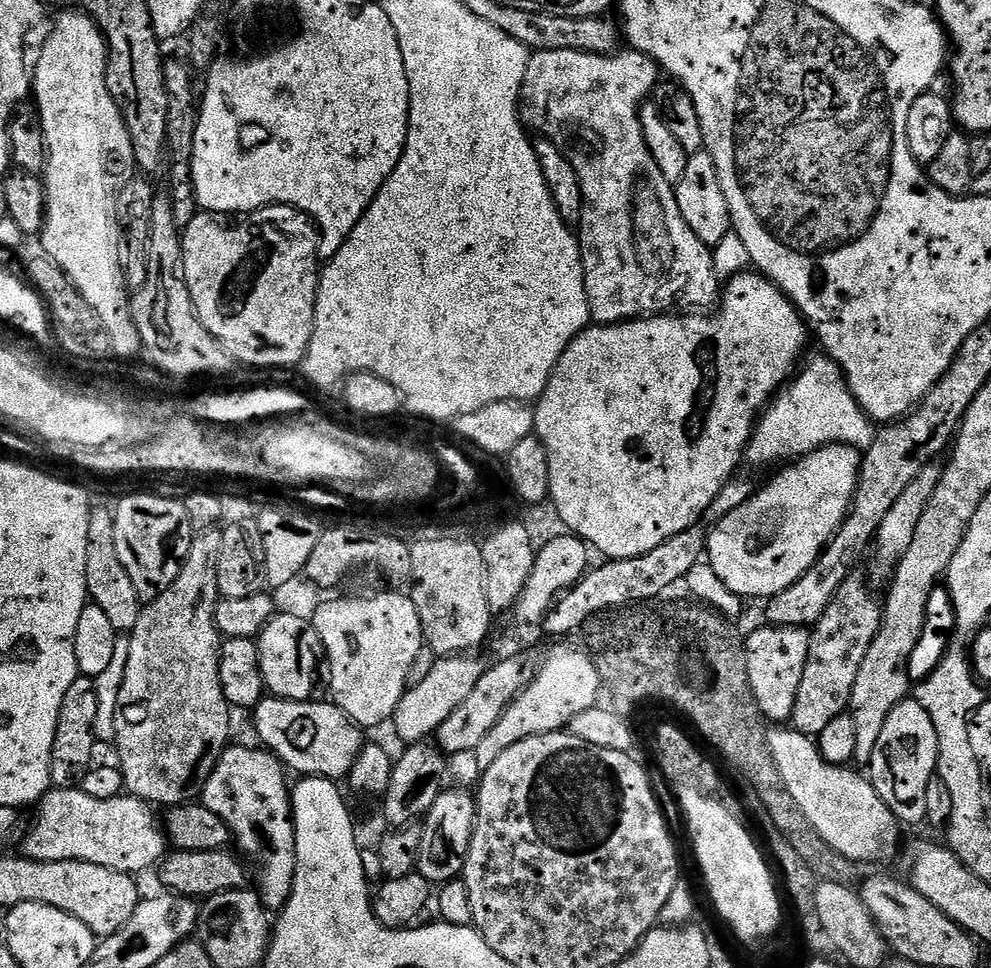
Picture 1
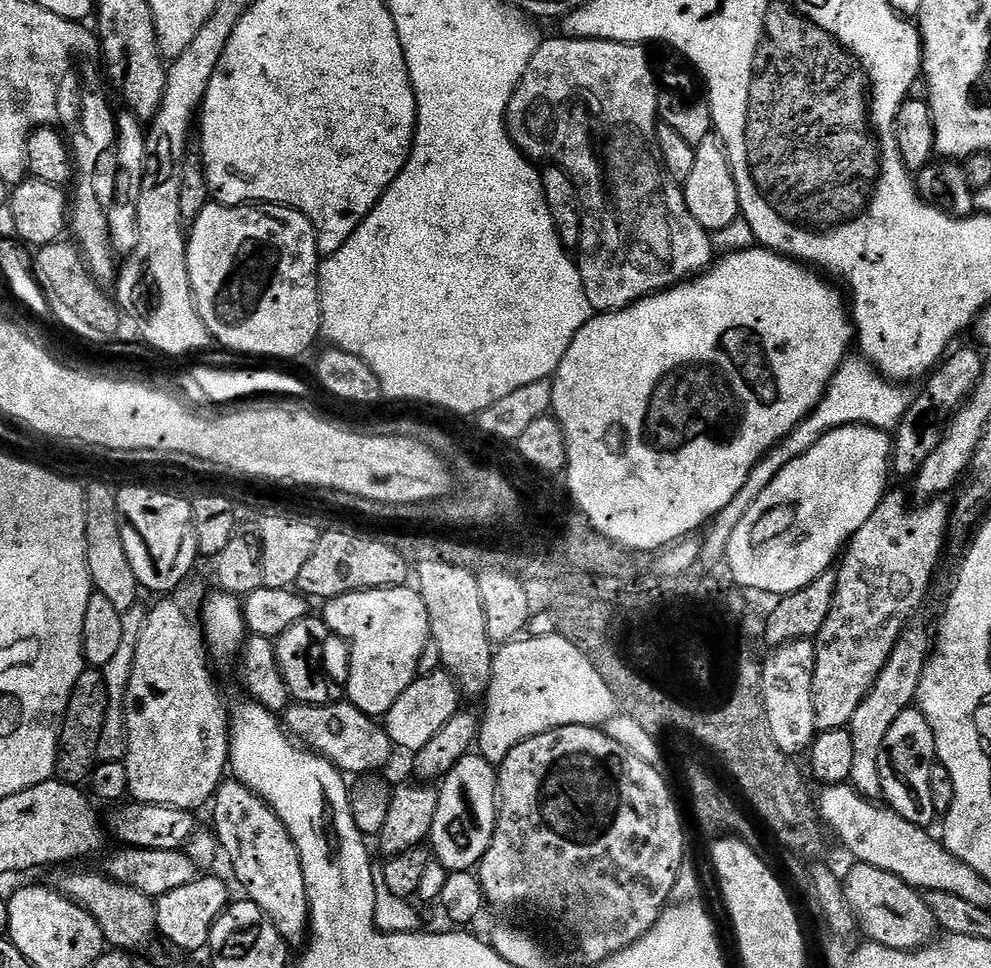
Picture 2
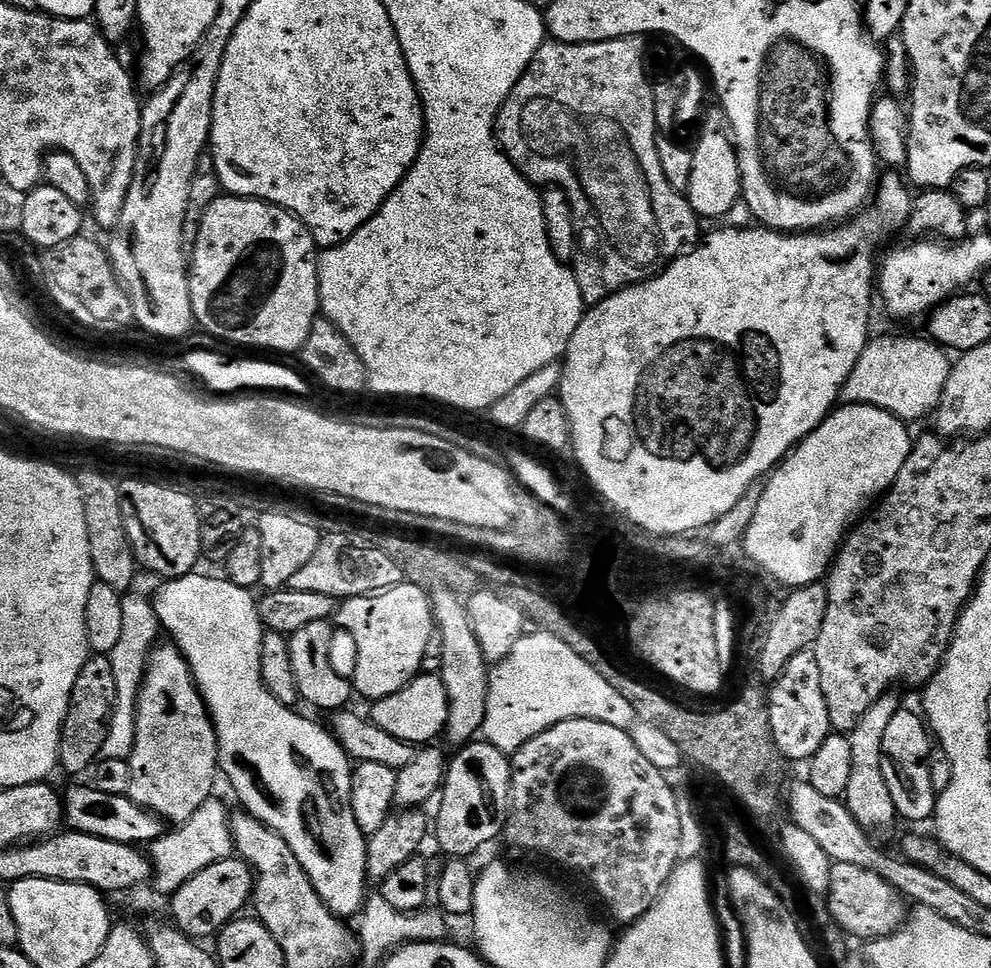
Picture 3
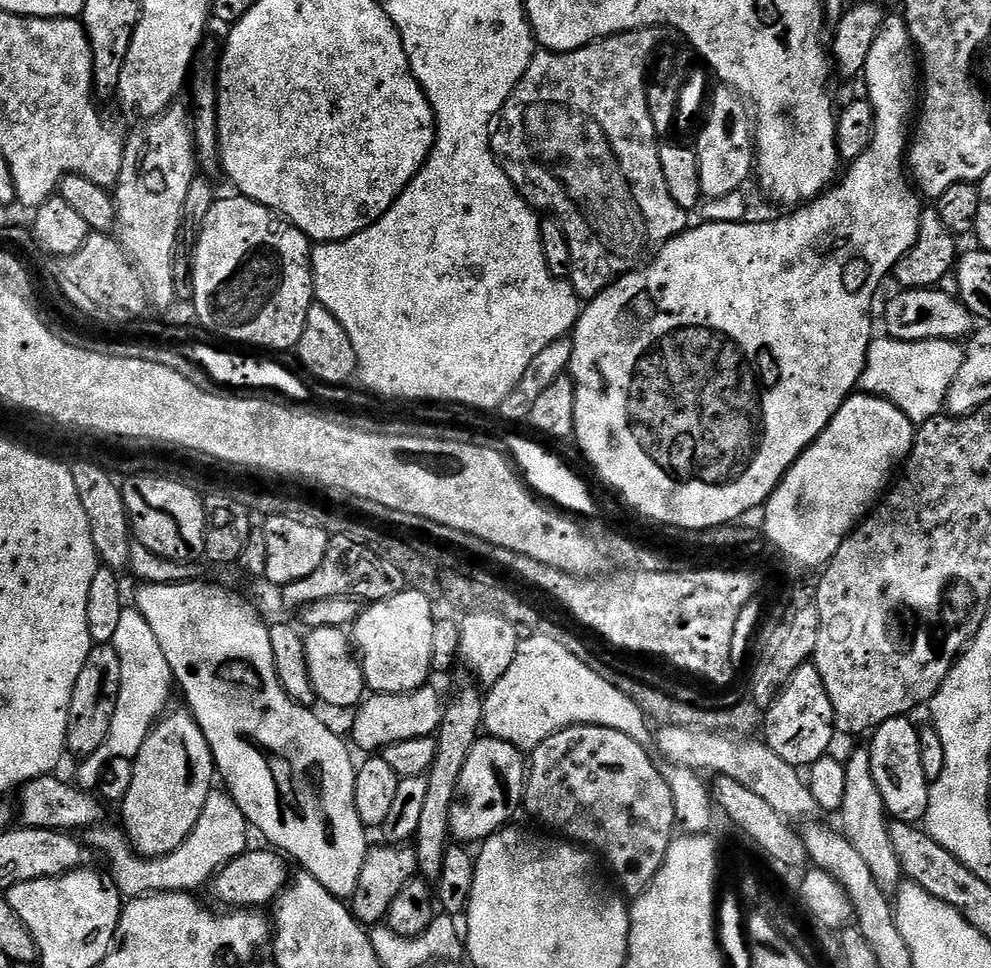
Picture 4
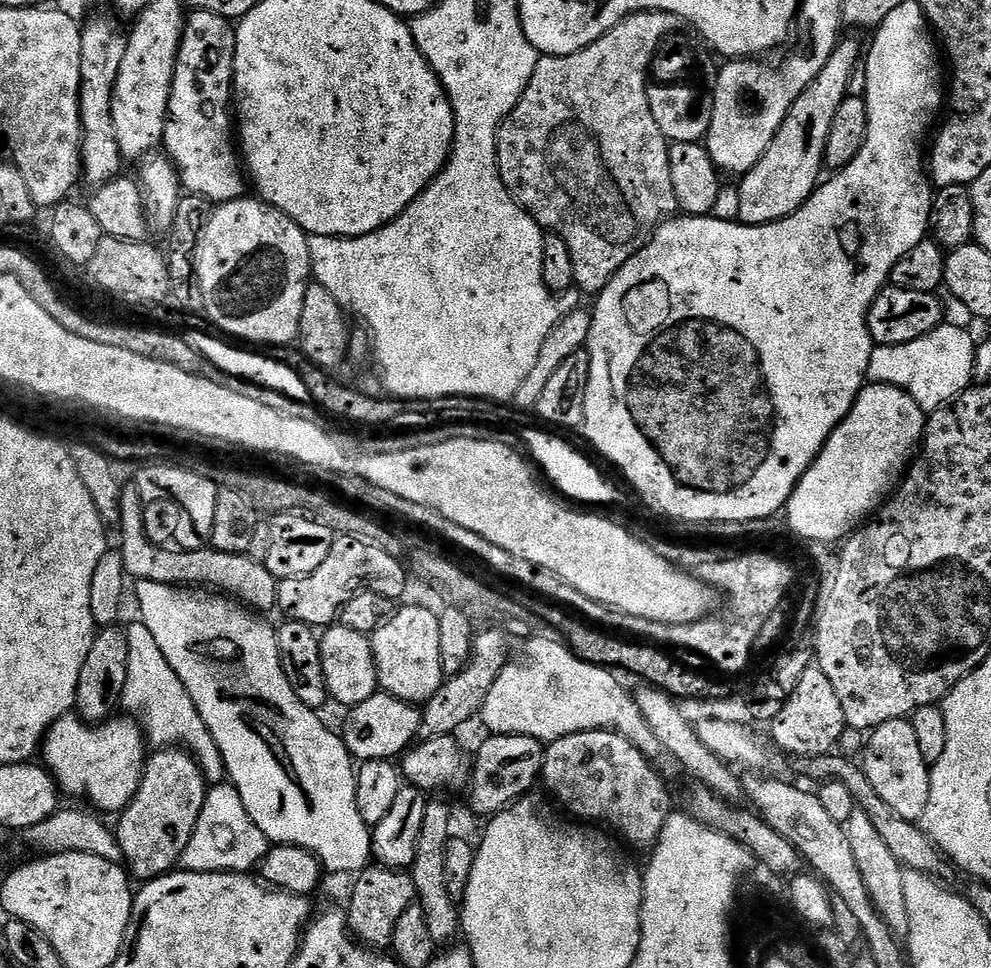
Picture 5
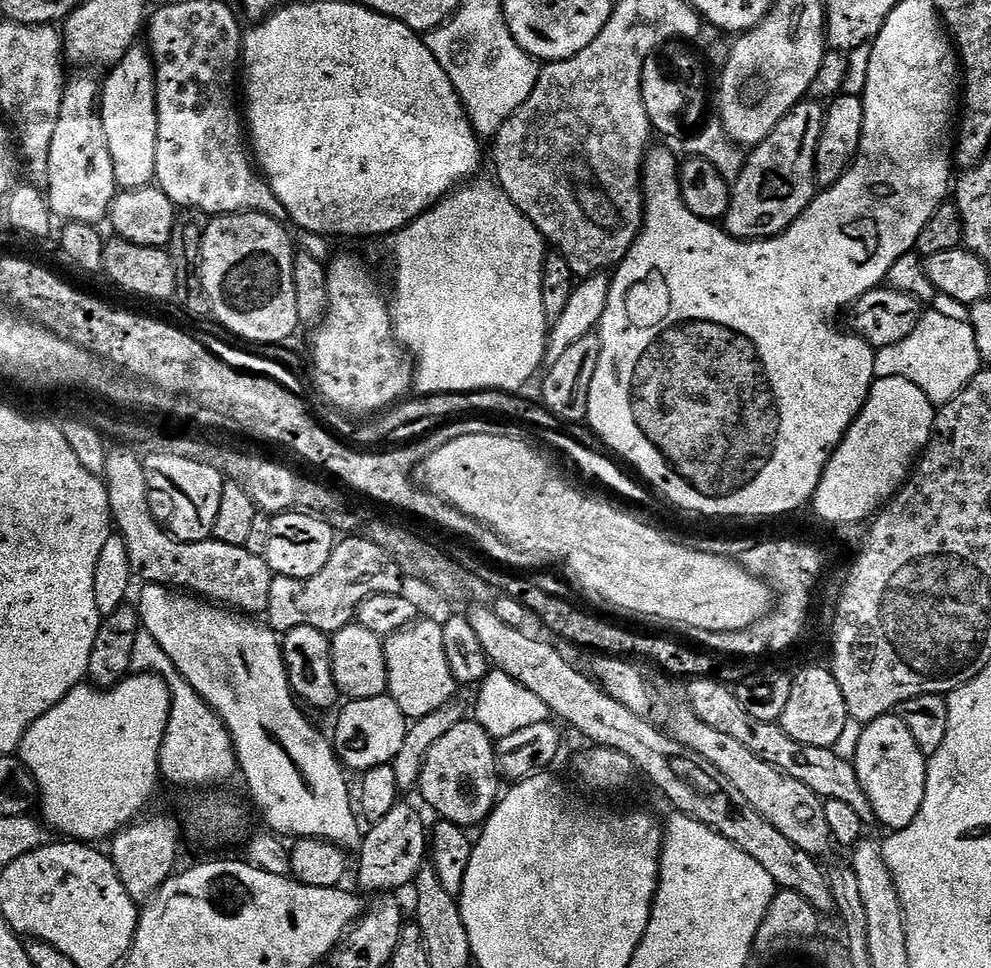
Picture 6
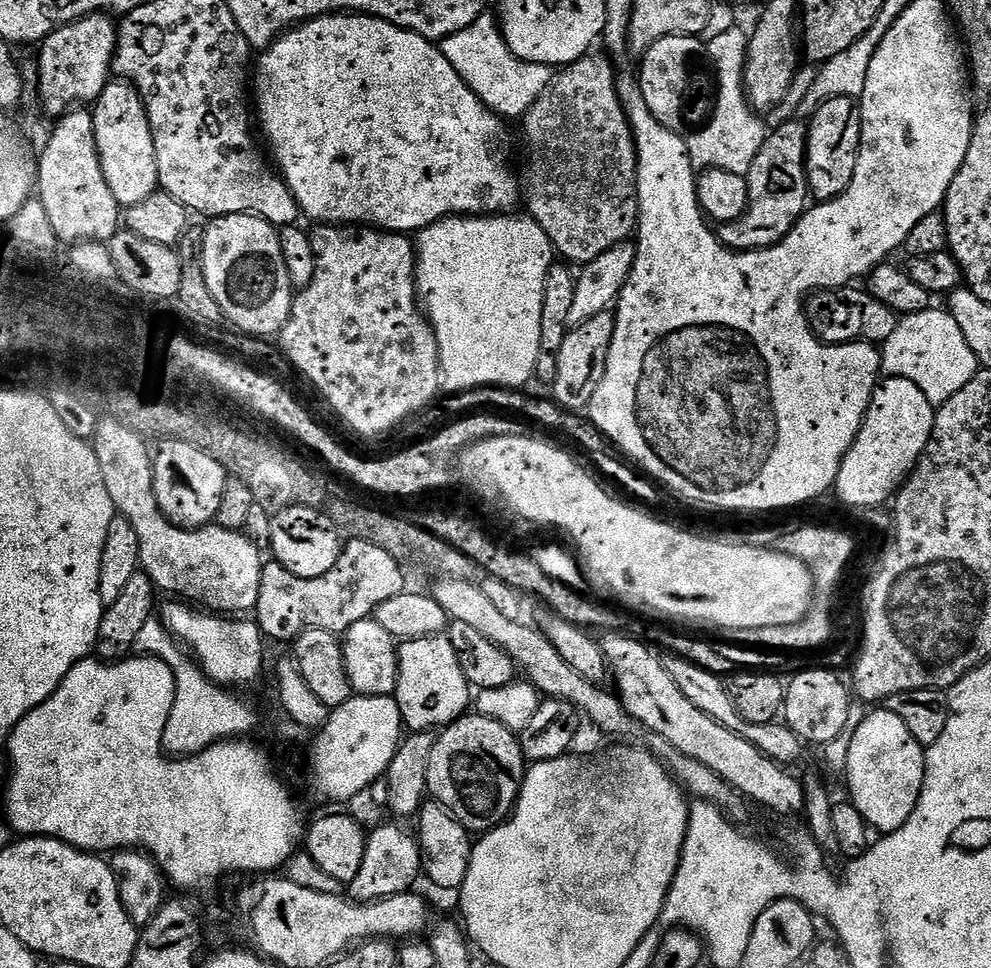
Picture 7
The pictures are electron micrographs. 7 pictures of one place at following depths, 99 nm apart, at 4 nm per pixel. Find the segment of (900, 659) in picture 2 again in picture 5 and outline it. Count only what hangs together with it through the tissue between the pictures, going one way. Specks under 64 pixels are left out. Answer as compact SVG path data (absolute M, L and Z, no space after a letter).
M857 810L843 825L846 838L850 841L850 851L854 853L858 871L862 874L862 882L866 882L866 894L870 894L870 902L878 910L882 922L888 931L897 938L907 937L910 930L910 914L906 911L906 882L904 881L905 867L890 854L882 834L866 818L866 814Z

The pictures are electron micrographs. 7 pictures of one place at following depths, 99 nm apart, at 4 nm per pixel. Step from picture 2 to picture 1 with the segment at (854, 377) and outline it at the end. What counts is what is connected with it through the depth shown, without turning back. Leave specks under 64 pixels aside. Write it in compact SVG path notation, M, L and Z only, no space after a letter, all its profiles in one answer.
M819 355L808 365L805 363L764 409L752 431L752 441L748 443L747 463L756 468L767 464L783 465L827 444L849 444L861 450L872 445L877 429L848 388L844 371L828 355Z

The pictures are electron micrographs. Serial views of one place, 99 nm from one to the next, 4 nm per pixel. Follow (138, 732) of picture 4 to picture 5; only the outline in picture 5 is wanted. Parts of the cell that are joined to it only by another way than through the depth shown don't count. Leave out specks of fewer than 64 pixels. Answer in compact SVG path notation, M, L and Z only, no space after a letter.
M142 622L135 623L127 625L126 628L130 662L126 670L126 686L120 699L123 711L128 711L125 713L138 721L145 741L153 749L163 750L179 746L195 756L196 763L204 771L204 779L209 785L225 783L224 759L206 722L202 722L202 714L198 714L198 706L194 706L194 698L190 698L186 686L182 686L182 678L178 678L170 662L166 662L166 654L158 650L154 634L150 634L150 630L146 630Z

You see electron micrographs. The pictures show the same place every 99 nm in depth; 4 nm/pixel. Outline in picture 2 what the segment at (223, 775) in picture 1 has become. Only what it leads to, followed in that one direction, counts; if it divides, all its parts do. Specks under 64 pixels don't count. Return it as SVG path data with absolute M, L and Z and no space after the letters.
M228 778L216 789L211 801L212 824L219 851L228 855L232 872L244 887L243 895L263 910L266 918L274 922L274 930L282 934L289 946L305 943L308 923L308 895L302 874L300 851L288 827L278 818L266 801L249 790L247 784Z

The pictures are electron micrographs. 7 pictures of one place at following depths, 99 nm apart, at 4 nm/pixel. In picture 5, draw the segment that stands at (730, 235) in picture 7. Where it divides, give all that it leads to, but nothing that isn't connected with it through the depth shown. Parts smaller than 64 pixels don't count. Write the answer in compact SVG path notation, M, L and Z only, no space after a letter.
M841 39L834 54L830 54L830 62L822 66L822 74L798 94L798 98L790 106L778 134L774 134L774 142L758 158L758 162L739 177L738 198L739 223L750 226L762 226L770 222L778 222L790 214L794 214L816 191L821 183L820 171L825 171L824 151L826 138L830 138L830 122L834 122L834 114L838 114L838 106L850 95L848 88L852 84L852 71L862 60L862 48L856 40Z

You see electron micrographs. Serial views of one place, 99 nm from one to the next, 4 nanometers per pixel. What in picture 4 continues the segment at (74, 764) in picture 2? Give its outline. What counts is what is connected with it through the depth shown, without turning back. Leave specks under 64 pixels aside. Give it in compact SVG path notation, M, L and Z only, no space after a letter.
M96 644L90 650L90 658L86 658L86 666L82 666L82 674L78 674L78 682L74 682L74 694L70 702L70 718L68 719L67 751L79 758L87 758L94 754L106 742L110 734L110 722L114 722L114 710L118 706L118 686L122 686L122 662L111 644Z

